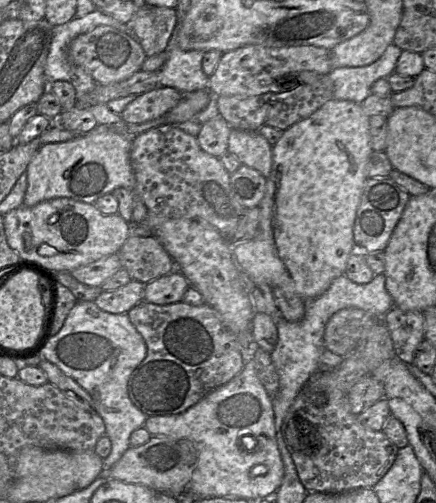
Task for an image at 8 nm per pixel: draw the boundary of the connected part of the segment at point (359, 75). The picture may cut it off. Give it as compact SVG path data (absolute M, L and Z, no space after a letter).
M392 43L369 65L332 69L328 76L334 84L334 99L361 104L372 93L371 87L376 80L388 78L395 72L401 52L402 50Z

